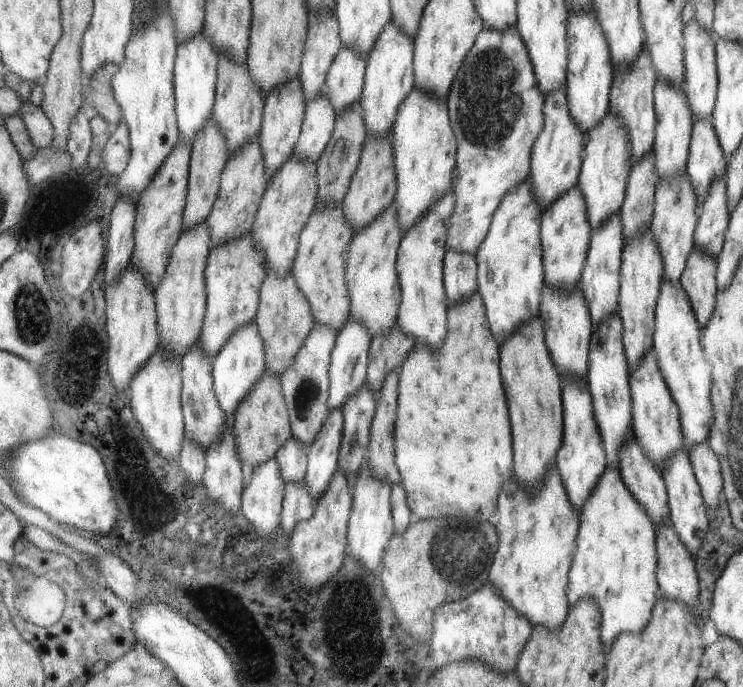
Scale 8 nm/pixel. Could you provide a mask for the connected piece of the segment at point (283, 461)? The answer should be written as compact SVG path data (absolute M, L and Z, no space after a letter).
M293 437L278 450L275 460L285 483L298 483L305 478L307 470L305 450L306 447L302 447Z

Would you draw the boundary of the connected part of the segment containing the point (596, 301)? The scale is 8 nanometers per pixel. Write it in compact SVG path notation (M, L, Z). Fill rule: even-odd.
M620 212L613 215L602 229L591 234L590 250L587 254L588 266L584 266L584 282L579 282L578 288L587 303L591 314L591 324L598 327L615 313L618 313L618 288L621 288L622 272L620 271L620 256L622 253L623 226L619 218Z

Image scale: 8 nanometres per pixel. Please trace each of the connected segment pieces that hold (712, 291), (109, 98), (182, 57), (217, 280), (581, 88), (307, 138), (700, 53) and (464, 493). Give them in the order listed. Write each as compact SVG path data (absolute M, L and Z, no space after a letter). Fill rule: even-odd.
M694 249L680 280L700 328L708 325L715 310L718 294L716 272L717 262L703 251Z
M107 63L98 70L91 82L84 89L91 94L91 103L108 123L118 125L121 122L121 111L113 96L112 78L118 73L118 66Z
M201 31L194 39L178 44L175 62L175 114L178 123L179 141L192 143L207 126L214 113L215 94L218 87L220 53Z
M251 232L226 245L211 246L210 260L206 267L207 313L202 336L199 338L201 350L206 357L214 359L238 330L255 321L262 285L267 279L266 268L261 251L251 240Z
M592 8L589 12L573 11L568 26L568 47L570 61L567 66L567 108L575 126L586 137L596 129L608 115L608 94L614 86L616 70L611 62L610 47L602 28L597 22L597 14Z
M322 94L308 102L293 154L306 161L316 162L330 141L336 118L330 102Z
M695 18L687 25L684 39L686 40L686 82L682 86L683 92L687 96L687 104L691 108L692 114L698 121L712 118L715 110L715 102L718 98L718 75L715 67L715 43L707 31L700 27Z
M476 292L470 299L450 308L447 341L443 346L432 351L417 344L398 370L395 464L401 477L399 484L405 491L408 509L415 520L434 521L454 516L490 520L490 516L497 512L500 488L514 474L514 442L510 438L510 420L498 360L501 360L500 343L488 329L486 308Z

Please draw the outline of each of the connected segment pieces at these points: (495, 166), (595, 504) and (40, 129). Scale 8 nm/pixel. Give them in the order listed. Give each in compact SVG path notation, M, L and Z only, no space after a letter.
M515 25L505 32L482 31L451 86L445 106L457 145L455 209L447 221L447 246L475 256L505 198L530 177L531 150L543 131L546 97L539 92L534 67Z
M608 467L604 486L592 494L579 512L578 549L570 569L568 607L593 599L602 615L602 638L608 649L625 633L641 634L646 630L656 606L655 523L627 490L619 468Z
M24 101L17 113L36 149L46 149L53 144L53 126L40 107Z

